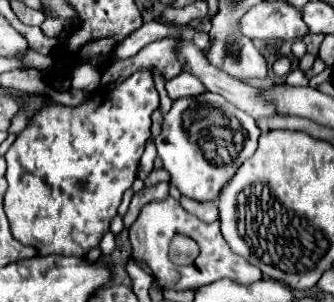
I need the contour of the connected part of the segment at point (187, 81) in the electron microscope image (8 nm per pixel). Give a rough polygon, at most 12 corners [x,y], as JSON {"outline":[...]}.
{"outline":[[180,73],[166,83],[170,99],[200,95],[206,87]]}

